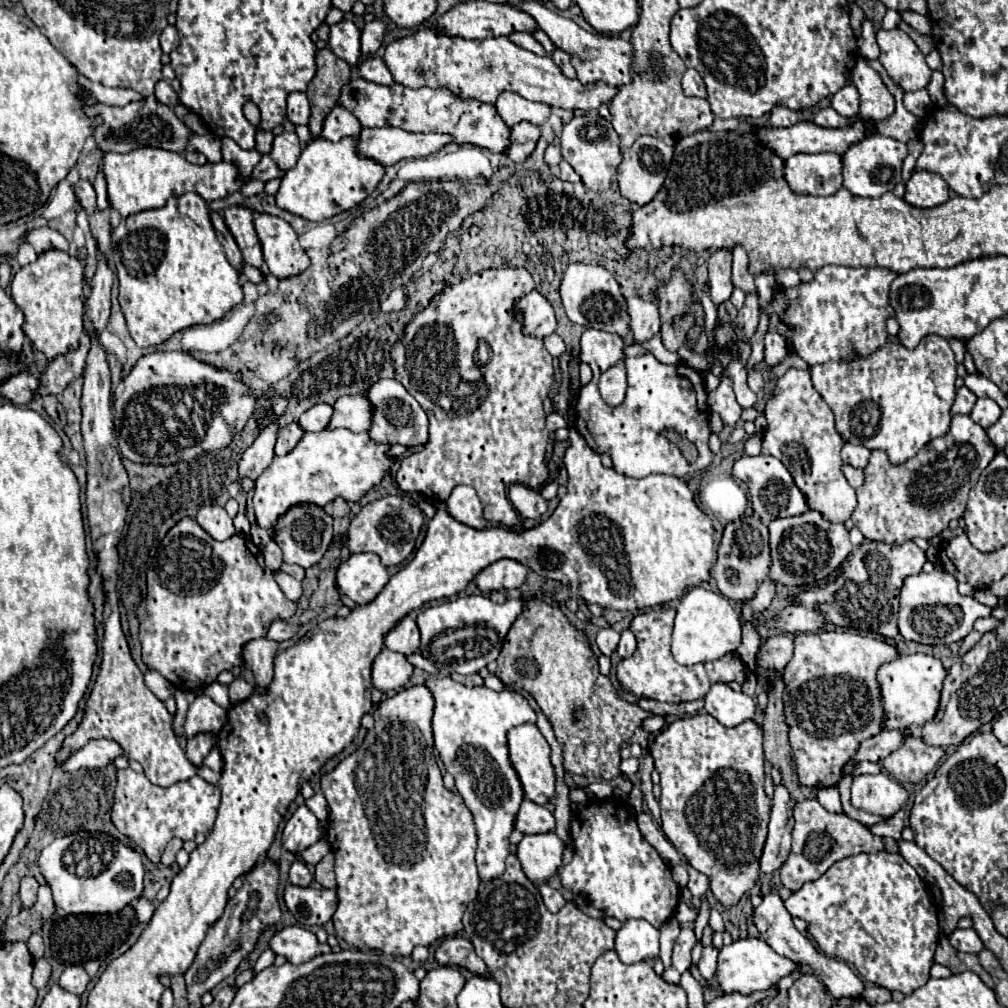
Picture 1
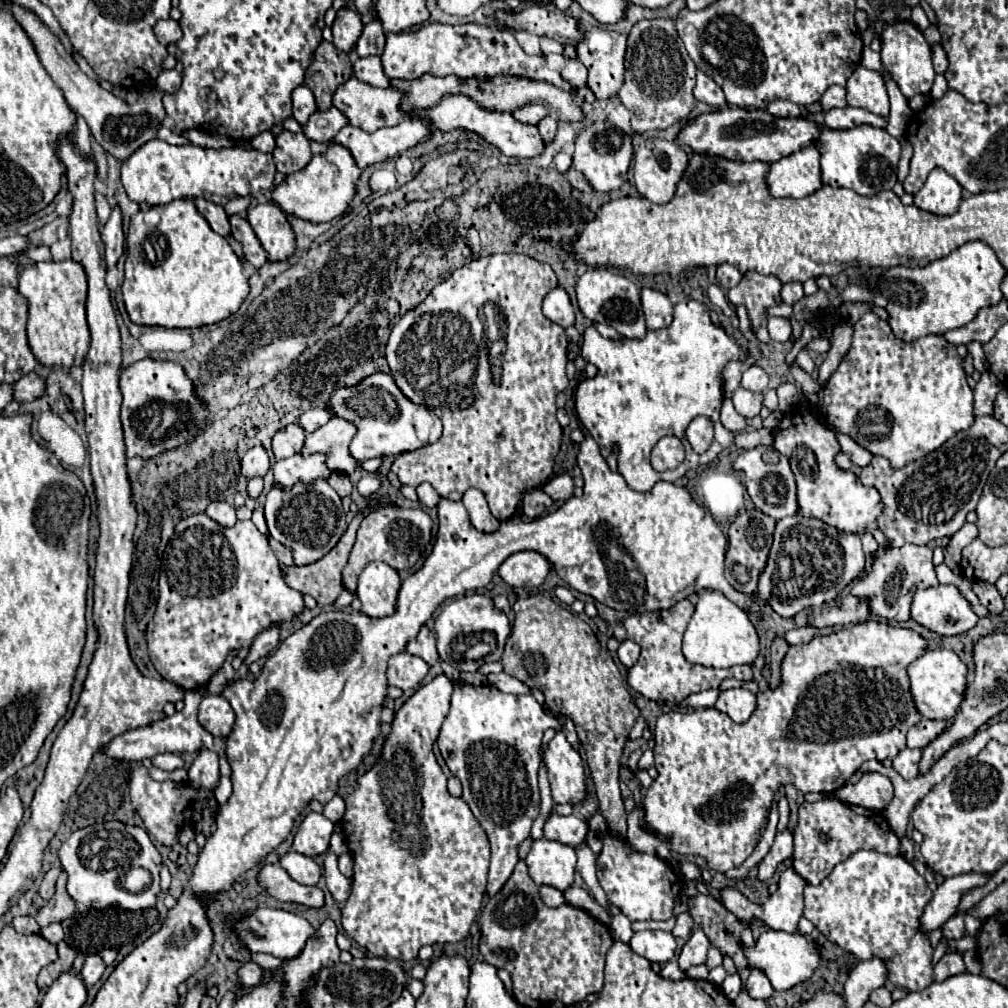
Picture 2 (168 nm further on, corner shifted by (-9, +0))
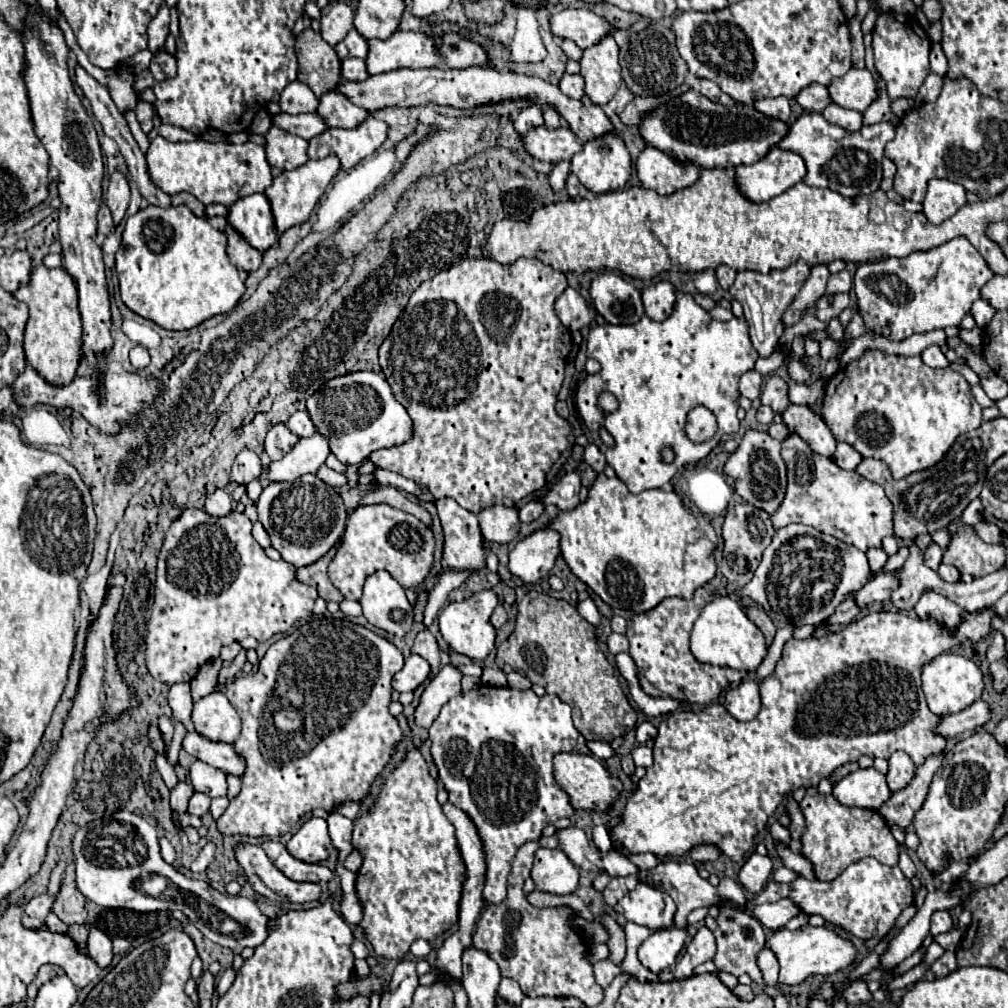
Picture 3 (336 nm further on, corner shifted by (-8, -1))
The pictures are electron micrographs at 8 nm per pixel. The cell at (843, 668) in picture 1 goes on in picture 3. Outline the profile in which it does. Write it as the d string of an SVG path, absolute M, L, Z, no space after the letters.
M982 611L982 613L970 613L970 617L966 617L966 625L958 627L956 637L948 635L948 631L944 629L944 625L938 625L936 621L920 621L920 619L912 619L906 613L868 613L856 621L852 621L848 627L844 627L842 631L828 631L824 635L814 635L806 641L798 641L798 639L790 639L784 645L782 657L776 663L776 669L770 677L766 677L760 683L760 693L762 693L762 709L756 715L754 721L748 723L738 723L732 721L730 713L724 709L724 705L720 703L712 703L708 707L704 707L700 713L692 713L692 711L678 711L672 715L664 715L662 723L658 727L658 735L654 739L654 765L650 769L646 769L646 777L642 777L636 785L636 791L632 793L632 797L626 803L624 809L624 819L620 825L612 827L612 839L616 839L626 853L654 853L658 859L680 859L686 857L692 847L696 845L714 845L718 847L724 855L728 855L732 861L740 861L744 859L744 855L754 847L756 843L756 835L760 831L766 829L768 819L774 815L776 807L782 803L786 791L794 791L800 787L816 787L824 777L830 777L838 767L858 761L860 755L866 757L884 757L890 759L890 755L898 749L906 751L912 761L916 765L922 765L922 761L928 755L934 753L942 753L946 747L946 739L938 737L932 733L934 725L940 721L938 715L930 713L924 693L920 689L920 667L934 659L940 653L950 651L954 645L960 645L962 641L982 641L984 637L988 637L988 633L992 631L990 627L990 617L994 615L994 611Z

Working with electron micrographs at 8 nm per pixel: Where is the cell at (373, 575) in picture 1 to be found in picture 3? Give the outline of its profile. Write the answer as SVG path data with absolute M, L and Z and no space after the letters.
M376 571L366 579L360 605L364 617L374 627L398 637L406 635L414 625L412 605L406 599L404 587L388 571Z

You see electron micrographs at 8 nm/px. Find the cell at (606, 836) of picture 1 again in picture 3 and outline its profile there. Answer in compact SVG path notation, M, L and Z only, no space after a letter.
M640 881L636 889L626 893L618 903L624 907L624 917L628 921L650 929L668 929L676 913L672 897L646 881Z

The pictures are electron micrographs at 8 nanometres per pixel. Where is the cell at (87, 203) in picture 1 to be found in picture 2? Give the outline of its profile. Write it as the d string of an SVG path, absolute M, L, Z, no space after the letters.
M97 194L95 196L95 204L97 204L97 218L101 224L105 224L109 220L109 214L111 214L111 206L107 202L107 198L103 194Z

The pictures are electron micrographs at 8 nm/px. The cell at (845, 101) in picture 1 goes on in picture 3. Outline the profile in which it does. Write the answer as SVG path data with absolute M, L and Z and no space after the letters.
M810 85L810 89L802 89L802 93L798 93L796 101L806 109L806 111L814 111L814 113L822 113L830 103L830 93L824 85Z

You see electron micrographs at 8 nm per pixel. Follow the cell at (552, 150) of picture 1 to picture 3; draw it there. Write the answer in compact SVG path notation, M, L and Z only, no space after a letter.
M558 161L558 163L554 163L554 169L552 169L552 173L548 175L552 189L558 189L558 191L564 189L568 171L570 171L570 161Z

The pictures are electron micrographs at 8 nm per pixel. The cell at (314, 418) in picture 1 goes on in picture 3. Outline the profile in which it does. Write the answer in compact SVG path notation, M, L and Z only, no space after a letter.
M306 411L294 413L294 415L288 419L286 427L288 427L292 433L296 433L298 437L310 437L310 435L316 433L316 427L314 427L314 423L312 423L312 419L310 419L310 415L308 415Z

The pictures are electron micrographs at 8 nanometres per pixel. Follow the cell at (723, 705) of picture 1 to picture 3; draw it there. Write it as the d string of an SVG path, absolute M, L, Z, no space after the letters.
M742 681L738 687L730 689L724 699L726 711L736 721L752 721L760 711L760 695L756 681Z

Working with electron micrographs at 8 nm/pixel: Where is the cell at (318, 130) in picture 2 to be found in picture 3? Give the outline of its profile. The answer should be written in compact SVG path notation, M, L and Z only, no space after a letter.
M280 113L280 115L274 115L274 125L292 135L298 135L306 141L322 135L328 129L326 121L318 113L306 113L306 115Z

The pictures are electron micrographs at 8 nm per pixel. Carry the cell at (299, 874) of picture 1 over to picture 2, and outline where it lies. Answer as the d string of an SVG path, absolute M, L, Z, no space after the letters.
M289 850L279 858L279 864L287 870L287 874L299 884L317 884L321 878L321 866L303 854Z

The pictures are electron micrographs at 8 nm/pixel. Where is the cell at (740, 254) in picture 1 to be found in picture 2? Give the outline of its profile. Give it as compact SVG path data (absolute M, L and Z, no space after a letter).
M745 272L739 282L739 290L745 296L751 328L767 324L767 308L781 304L781 280L775 276L763 276L757 272Z

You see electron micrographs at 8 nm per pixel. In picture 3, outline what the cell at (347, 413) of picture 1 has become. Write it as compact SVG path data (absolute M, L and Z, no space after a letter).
M318 431L312 437L302 437L282 461L270 465L270 481L294 481L306 473L316 473L330 455L330 439Z

